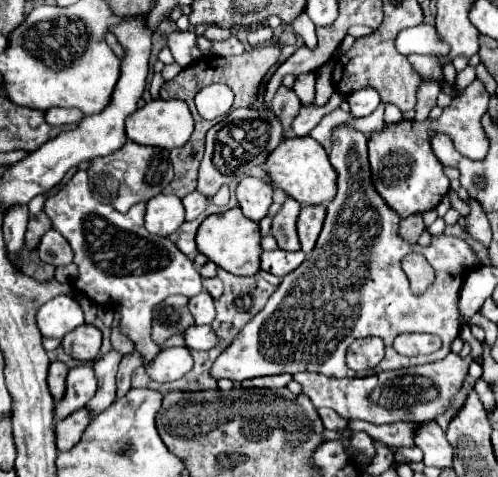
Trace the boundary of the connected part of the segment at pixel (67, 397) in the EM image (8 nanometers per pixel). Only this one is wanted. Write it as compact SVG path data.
M80 365L72 367L66 377L66 391L60 401L54 405L54 419L62 421L74 411L82 409L96 393L96 377L92 375L92 367Z

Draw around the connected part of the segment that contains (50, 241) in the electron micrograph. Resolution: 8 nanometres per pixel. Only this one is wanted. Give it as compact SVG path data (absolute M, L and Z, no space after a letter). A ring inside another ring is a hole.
M54 229L46 231L44 237L40 239L40 245L38 245L38 255L44 263L50 263L54 267L64 267L64 265L70 265L72 263L72 249L68 245L68 241Z

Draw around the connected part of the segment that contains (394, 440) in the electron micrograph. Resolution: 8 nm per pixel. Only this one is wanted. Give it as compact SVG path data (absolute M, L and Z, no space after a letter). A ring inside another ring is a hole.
M356 419L348 421L348 429L364 431L372 439L384 441L386 445L392 445L392 447L414 447L412 427L416 427L416 425L404 423L404 421L394 421L394 423L386 423L386 425L372 425L368 421L356 421Z

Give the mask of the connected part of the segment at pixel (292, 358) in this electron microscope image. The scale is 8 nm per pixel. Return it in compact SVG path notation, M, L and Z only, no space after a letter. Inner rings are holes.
M338 125L334 127L332 131L332 151L330 151L330 163L332 167L336 169L338 173L338 193L334 197L332 203L326 205L326 221L324 221L324 227L322 227L322 233L318 237L318 243L314 247L314 251L310 253L310 257L306 257L306 261L296 269L292 271L288 277L282 279L280 287L272 293L272 297L268 299L266 307L236 335L236 339L218 355L218 359L212 363L210 367L210 377L214 377L216 381L218 379L230 379L230 381L244 381L244 379L250 379L250 377L262 377L262 375L278 375L278 373L298 373L298 371L312 371L312 373L322 373L322 375L328 375L328 377L358 377L360 373L356 371L350 371L348 365L346 365L346 349L348 345L354 341L354 339L360 339L360 337L368 337L368 335L378 335L384 339L384 345L386 345L386 355L384 359L380 361L380 369L376 367L374 373L378 371L390 371L390 369L400 369L400 367L408 367L408 365L420 365L420 363L432 363L436 359L442 359L444 355L448 355L450 351L450 343L458 337L460 333L460 317L458 317L458 295L460 295L460 283L462 283L462 275L464 275L464 269L474 269L480 265L480 261L474 257L472 249L462 241L462 239L456 239L456 237L448 237L448 235L440 235L436 239L432 239L432 245L430 247L420 247L418 243L416 245L410 245L410 243L404 243L404 239L398 237L398 223L400 223L400 217L396 213L392 213L392 209L380 199L380 195L376 195L374 187L372 187L372 179L370 179L370 163L368 163L368 149L366 149L366 135L352 129L350 125ZM408 253L422 253L426 257L426 261L434 267L436 271L436 281L428 287L428 291L424 295L414 295L410 291L410 285L408 285L408 277L406 273L402 271L402 257L408 255ZM412 331L418 331L418 333L432 333L432 335L438 335L442 339L442 347L430 355L416 355L416 357L404 357L400 353L394 351L392 347L392 341L396 339L396 335L400 333L412 333Z

